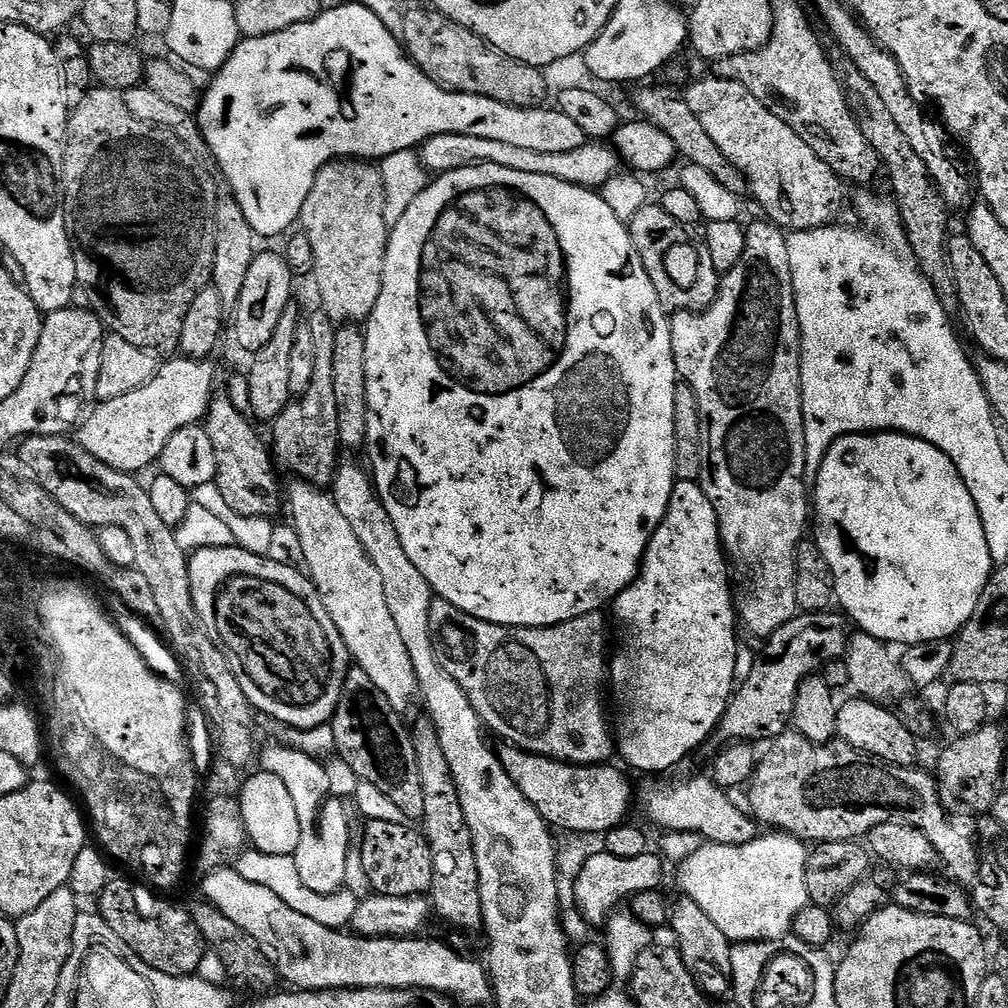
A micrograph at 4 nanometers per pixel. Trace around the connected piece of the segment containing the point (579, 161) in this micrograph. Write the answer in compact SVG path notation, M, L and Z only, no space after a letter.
M438 134L420 145L418 155L428 174L453 172L479 164L506 166L506 170L522 170L522 174L546 174L546 178L558 178L558 182L570 182L579 188L603 189L610 177L617 175L622 161L604 142L585 142L578 150L567 154L542 154L538 150L526 150L507 142L494 142L490 138L478 138L470 134Z

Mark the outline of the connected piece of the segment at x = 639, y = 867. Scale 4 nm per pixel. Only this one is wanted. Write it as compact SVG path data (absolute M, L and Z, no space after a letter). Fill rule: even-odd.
M604 851L585 862L573 882L572 892L579 912L592 923L603 925L608 915L615 911L622 900L627 901L638 893L659 891L664 880L663 857L656 852L643 852L637 858L616 858Z

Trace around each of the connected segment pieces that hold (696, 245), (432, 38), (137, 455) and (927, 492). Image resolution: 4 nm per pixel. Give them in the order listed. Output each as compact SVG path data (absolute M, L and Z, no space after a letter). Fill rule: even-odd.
M656 202L644 204L642 210L627 221L627 226L634 250L638 250L638 258L642 258L642 266L646 274L650 274L650 282L654 282L665 312L704 312L715 302L722 276L714 270L714 261L703 239L692 240L689 229L666 214Z
M409 7L405 11L399 39L408 57L435 84L451 92L494 98L494 102L515 108L539 108L547 101L544 99L549 99L541 69L518 62L510 58L510 54L502 54L502 50L490 46L478 34L450 20L438 18L435 11L425 8Z
M179 359L172 360L169 364L161 363L157 367L156 377L150 382L146 382L146 386L142 386L130 394L122 394L122 398L97 403L85 415L78 428L78 432L80 431L78 443L84 447L84 451L94 454L94 458L98 458L98 462L106 462L106 466L110 466L114 470L140 474L143 468L148 468L151 464L153 467L159 461L166 442L170 442L170 438L174 438L174 434L178 430L199 425L208 413L208 403L212 401L214 395L212 387L216 384L216 368L208 360Z
M873 432L858 436L843 436L842 439L833 442L824 456L818 474L814 477L814 528L815 524L814 539L832 571L836 583L836 600L841 604L839 607L843 609L851 623L852 620L856 623L855 627L859 631L870 634L889 646L897 646L896 644L911 646L955 637L970 618L970 614L974 614L982 590L994 571L990 546L986 546L986 530L982 530L982 518L978 514L978 506L974 506L970 490L966 490L962 474L958 474L954 462L950 462L950 458L942 454L938 446L919 440L917 436L905 436L903 432Z

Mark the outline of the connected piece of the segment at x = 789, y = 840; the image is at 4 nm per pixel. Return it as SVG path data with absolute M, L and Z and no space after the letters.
M787 834L757 835L756 839L739 844L726 846L725 844L709 844L705 842L701 848L694 850L694 854L679 861L680 888L685 897L698 906L709 916L714 926L726 934L726 938L733 942L751 942L754 940L782 940L792 931L794 918L798 910L802 910L810 903L806 894L806 862L809 849L805 841L797 840L795 836Z

